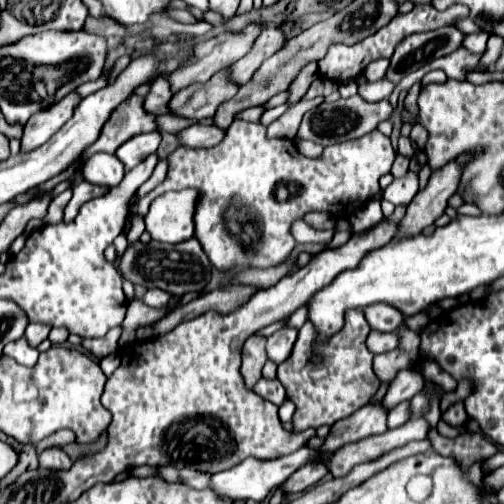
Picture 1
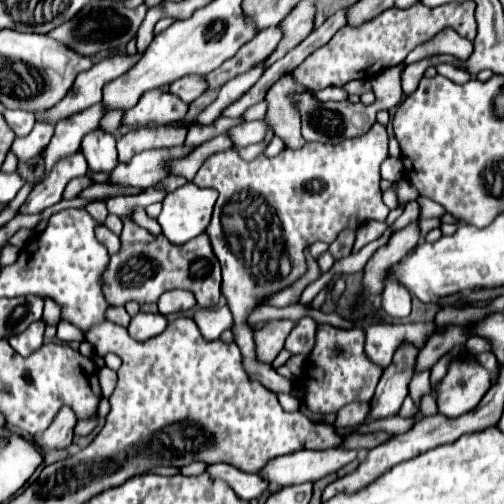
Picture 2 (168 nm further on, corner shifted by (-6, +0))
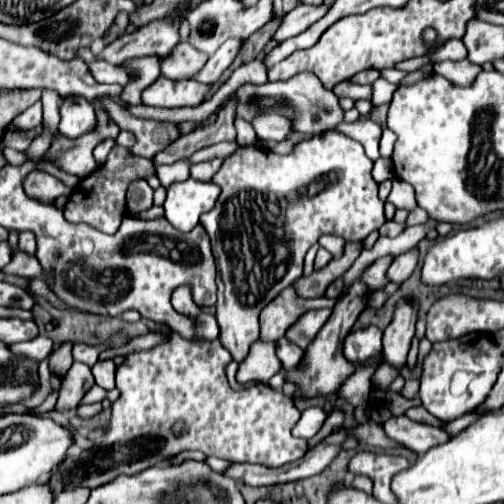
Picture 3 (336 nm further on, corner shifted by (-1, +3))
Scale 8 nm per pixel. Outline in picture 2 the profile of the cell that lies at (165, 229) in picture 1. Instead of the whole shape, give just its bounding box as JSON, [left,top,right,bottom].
[159,182,217,244]

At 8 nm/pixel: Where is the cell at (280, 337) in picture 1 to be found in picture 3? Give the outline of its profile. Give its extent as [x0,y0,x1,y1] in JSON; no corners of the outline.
[286,309,330,349]

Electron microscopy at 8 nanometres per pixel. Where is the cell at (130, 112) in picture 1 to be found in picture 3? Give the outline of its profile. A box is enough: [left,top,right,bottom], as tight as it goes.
[142,75,210,107]

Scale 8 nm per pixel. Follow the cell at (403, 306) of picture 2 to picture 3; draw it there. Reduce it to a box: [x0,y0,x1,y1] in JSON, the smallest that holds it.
[388,247,418,283]

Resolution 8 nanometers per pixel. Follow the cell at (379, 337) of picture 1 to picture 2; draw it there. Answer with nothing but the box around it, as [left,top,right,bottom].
[365,324,417,368]

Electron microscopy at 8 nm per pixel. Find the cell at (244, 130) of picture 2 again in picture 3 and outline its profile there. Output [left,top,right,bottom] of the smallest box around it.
[252,115,294,141]

